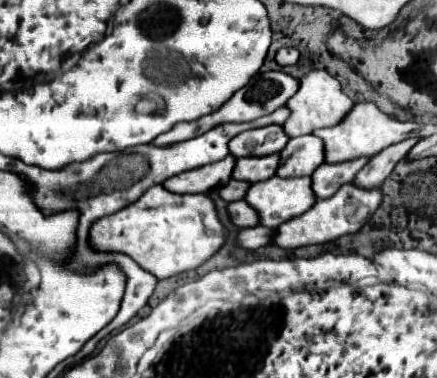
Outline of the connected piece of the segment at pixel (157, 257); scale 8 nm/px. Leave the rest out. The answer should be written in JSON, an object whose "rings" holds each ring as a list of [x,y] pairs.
{"rings":[[[163,185],[147,189],[135,203],[95,221],[91,227],[91,245],[95,249],[127,253],[141,269],[151,271],[157,279],[197,269],[211,259],[225,241],[227,229],[219,221],[209,195],[179,195],[167,191]]]}

